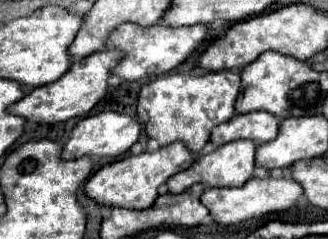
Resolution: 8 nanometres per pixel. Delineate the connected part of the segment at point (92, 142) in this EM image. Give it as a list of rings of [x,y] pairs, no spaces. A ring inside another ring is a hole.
[[[103,110],[99,114],[87,116],[83,120],[77,122],[77,126],[71,130],[71,138],[65,144],[63,150],[63,158],[65,160],[73,160],[73,158],[81,158],[81,156],[107,156],[107,158],[115,158],[125,154],[141,136],[141,122],[125,112],[115,112],[115,110]]]

